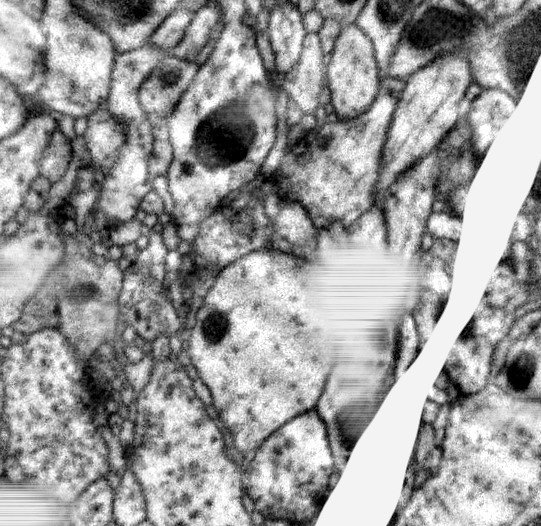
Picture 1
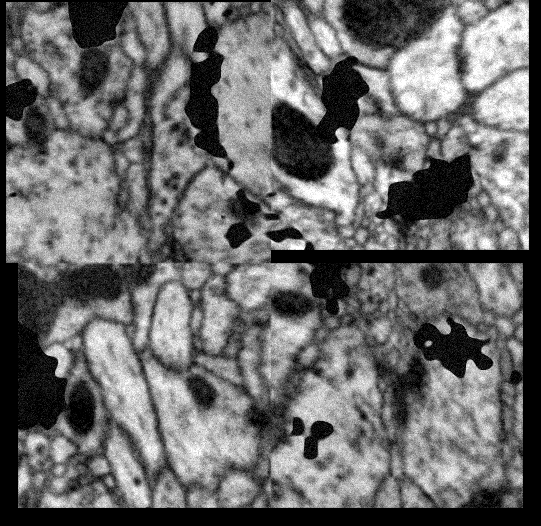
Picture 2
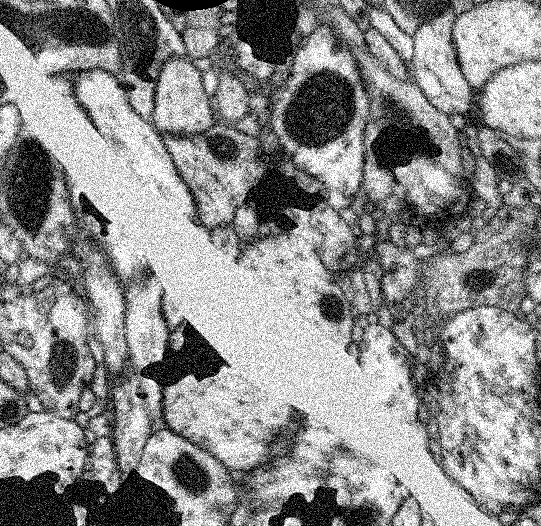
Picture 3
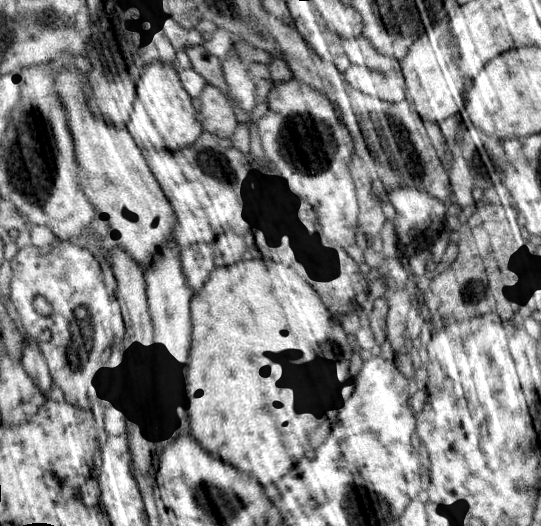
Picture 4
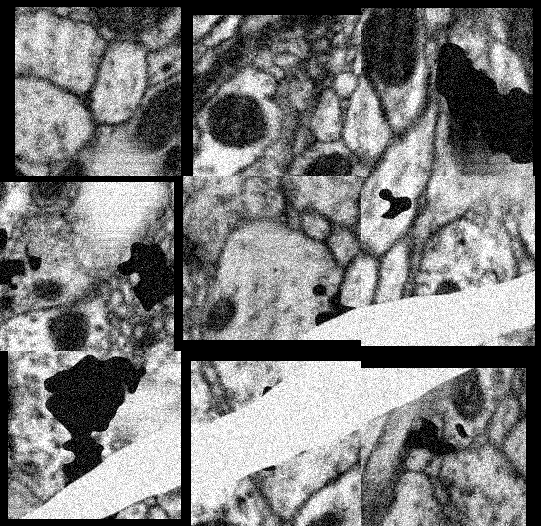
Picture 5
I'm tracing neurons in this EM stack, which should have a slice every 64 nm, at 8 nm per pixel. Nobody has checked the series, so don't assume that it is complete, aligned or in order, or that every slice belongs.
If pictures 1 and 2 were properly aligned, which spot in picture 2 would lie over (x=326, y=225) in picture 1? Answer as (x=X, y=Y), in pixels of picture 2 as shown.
(x=210, y=480)

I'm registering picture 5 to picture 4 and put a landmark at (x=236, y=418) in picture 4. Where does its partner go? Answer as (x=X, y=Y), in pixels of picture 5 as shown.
(x=320, y=453)

